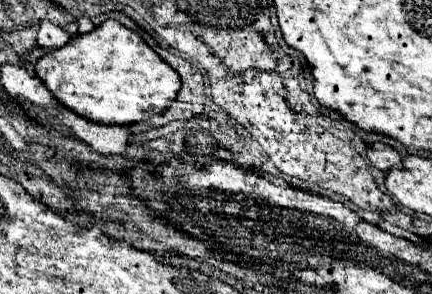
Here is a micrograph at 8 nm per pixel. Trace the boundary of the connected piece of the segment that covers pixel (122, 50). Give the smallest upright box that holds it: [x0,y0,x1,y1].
[36,19,182,125]

